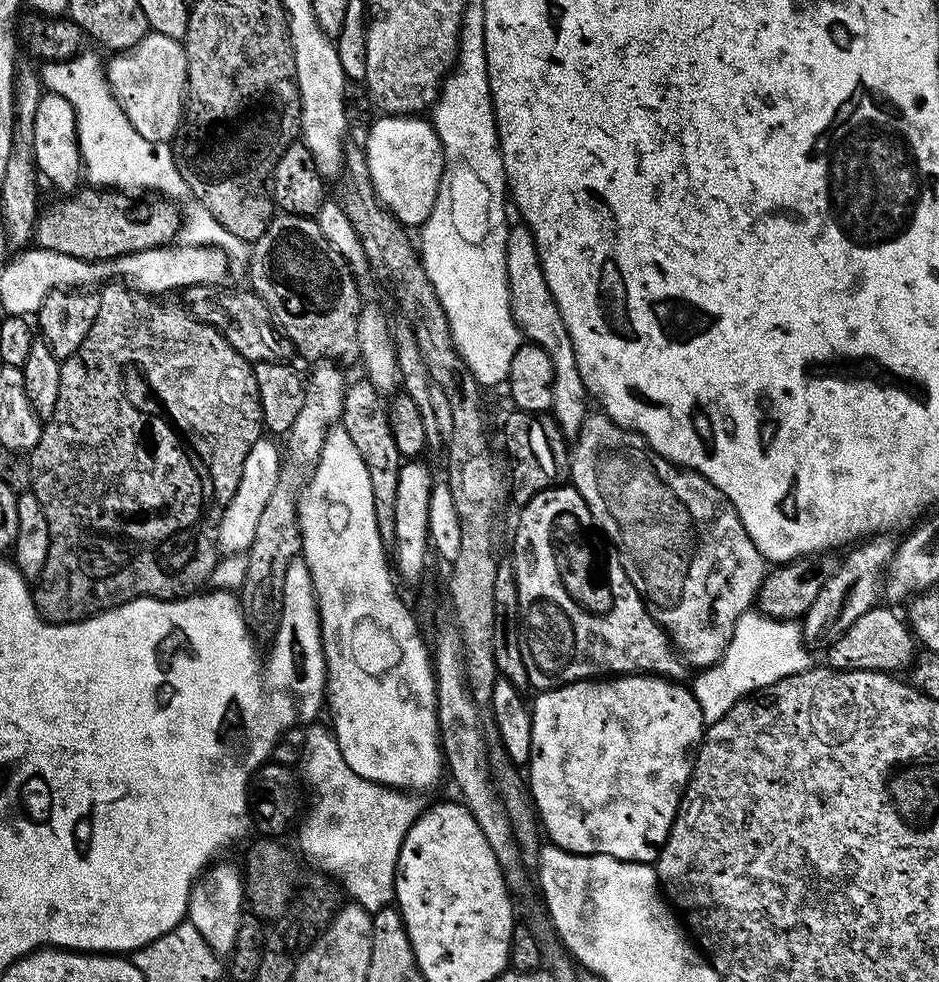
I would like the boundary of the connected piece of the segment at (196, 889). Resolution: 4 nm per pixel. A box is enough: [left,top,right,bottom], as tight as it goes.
[186,863,246,958]

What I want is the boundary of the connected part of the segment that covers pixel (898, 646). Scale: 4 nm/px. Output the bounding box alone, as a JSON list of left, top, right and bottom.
[826,606,918,673]

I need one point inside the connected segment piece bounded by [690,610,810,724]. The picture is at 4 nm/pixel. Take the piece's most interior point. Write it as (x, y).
(763, 651)

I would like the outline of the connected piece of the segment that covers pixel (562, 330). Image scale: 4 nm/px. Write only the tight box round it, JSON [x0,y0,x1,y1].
[506,222,590,438]

